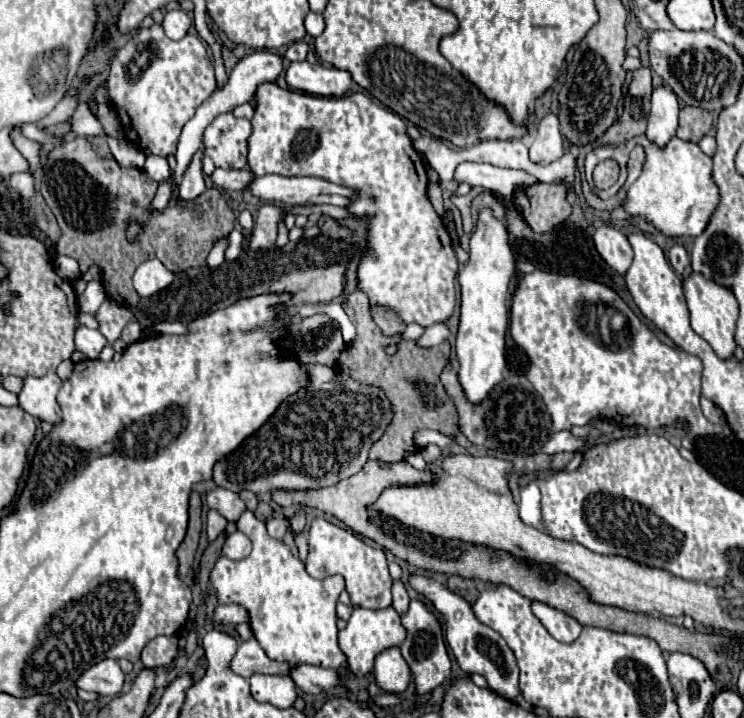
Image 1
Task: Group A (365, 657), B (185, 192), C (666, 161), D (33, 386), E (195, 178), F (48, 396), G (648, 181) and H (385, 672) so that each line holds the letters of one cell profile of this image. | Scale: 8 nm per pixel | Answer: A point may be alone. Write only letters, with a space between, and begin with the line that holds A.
A
B E
C G
D F
H

